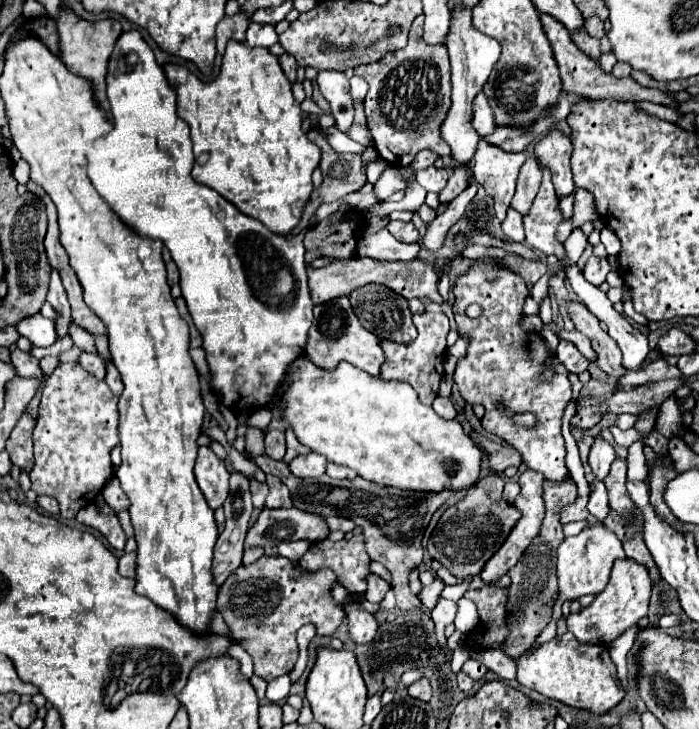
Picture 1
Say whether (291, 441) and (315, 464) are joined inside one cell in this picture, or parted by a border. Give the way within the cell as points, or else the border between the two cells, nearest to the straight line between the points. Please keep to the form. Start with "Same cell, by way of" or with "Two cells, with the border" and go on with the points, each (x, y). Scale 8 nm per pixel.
Two cells, with the border (288, 464), (292, 459), (294, 459), (294, 457), (297, 457), (298, 455), (308, 454), (311, 452)

